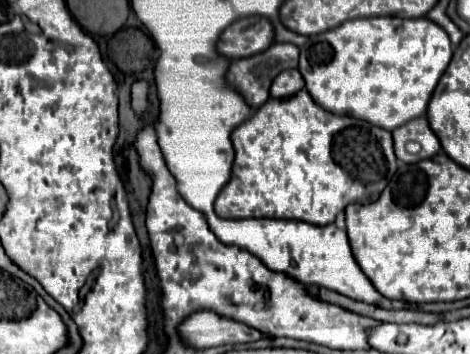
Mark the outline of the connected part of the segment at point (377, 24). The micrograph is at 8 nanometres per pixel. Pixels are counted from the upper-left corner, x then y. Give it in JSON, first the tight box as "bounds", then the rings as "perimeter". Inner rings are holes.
{"bounds":[300,17,452,129],"perimeter":[[[366,17],[342,23],[336,29],[312,35],[300,49],[300,73],[306,81],[306,89],[312,99],[326,111],[338,115],[350,115],[370,121],[382,129],[396,129],[402,123],[424,115],[430,103],[430,95],[438,85],[452,59],[452,43],[448,33],[434,21],[400,19],[400,17]]]}

